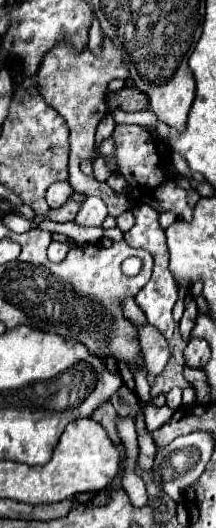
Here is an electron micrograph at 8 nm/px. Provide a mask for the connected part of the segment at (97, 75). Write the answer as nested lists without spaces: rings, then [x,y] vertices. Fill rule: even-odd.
[[[107,37],[103,43],[103,57],[95,57],[91,51],[75,53],[75,49],[69,43],[59,43],[55,49],[51,49],[51,53],[45,55],[39,75],[37,75],[37,87],[39,87],[41,97],[67,121],[69,131],[71,131],[71,137],[69,137],[69,143],[71,143],[69,183],[71,187],[83,195],[99,195],[107,203],[109,215],[113,217],[119,217],[123,211],[131,207],[129,197],[117,195],[111,191],[107,183],[99,183],[97,179],[83,175],[79,165],[85,159],[93,161],[99,157],[99,149],[95,145],[95,127],[107,115],[107,105],[105,105],[107,83],[111,79],[127,79],[127,77],[129,77],[129,69],[123,61],[123,55]]]

